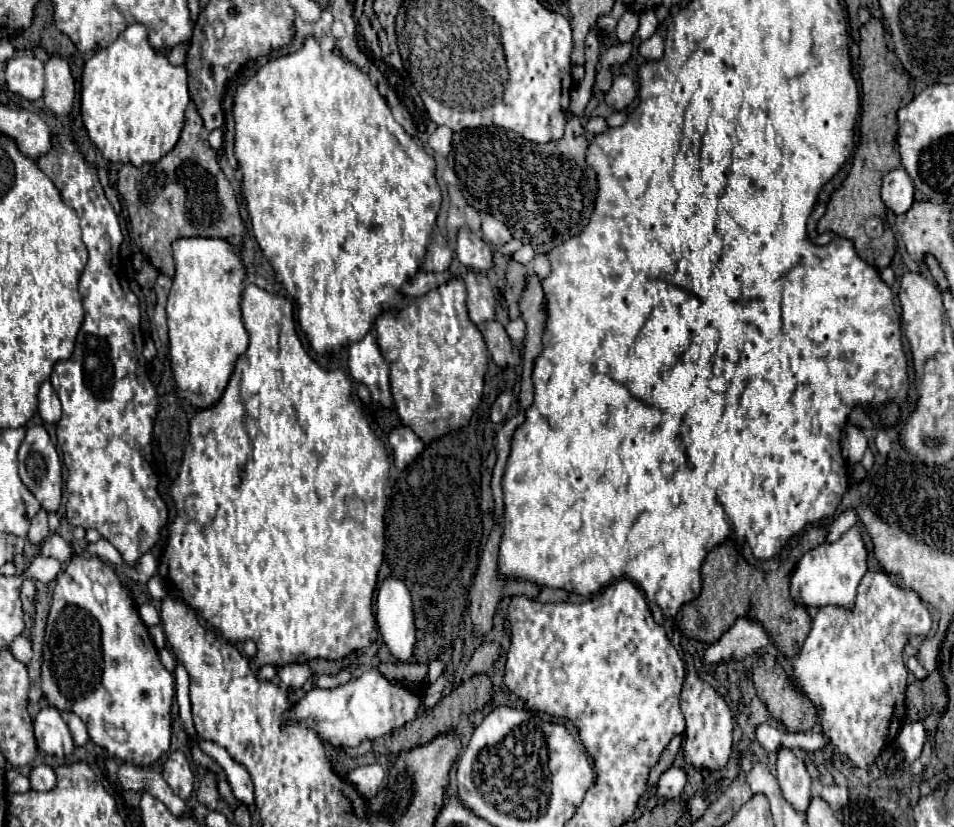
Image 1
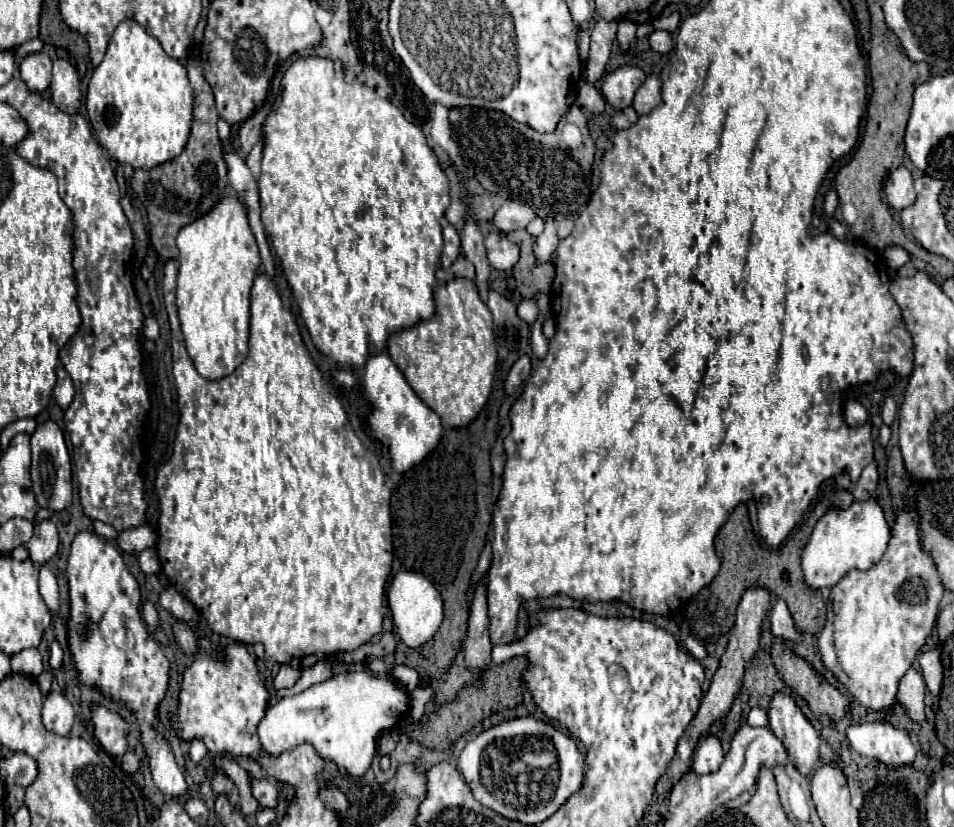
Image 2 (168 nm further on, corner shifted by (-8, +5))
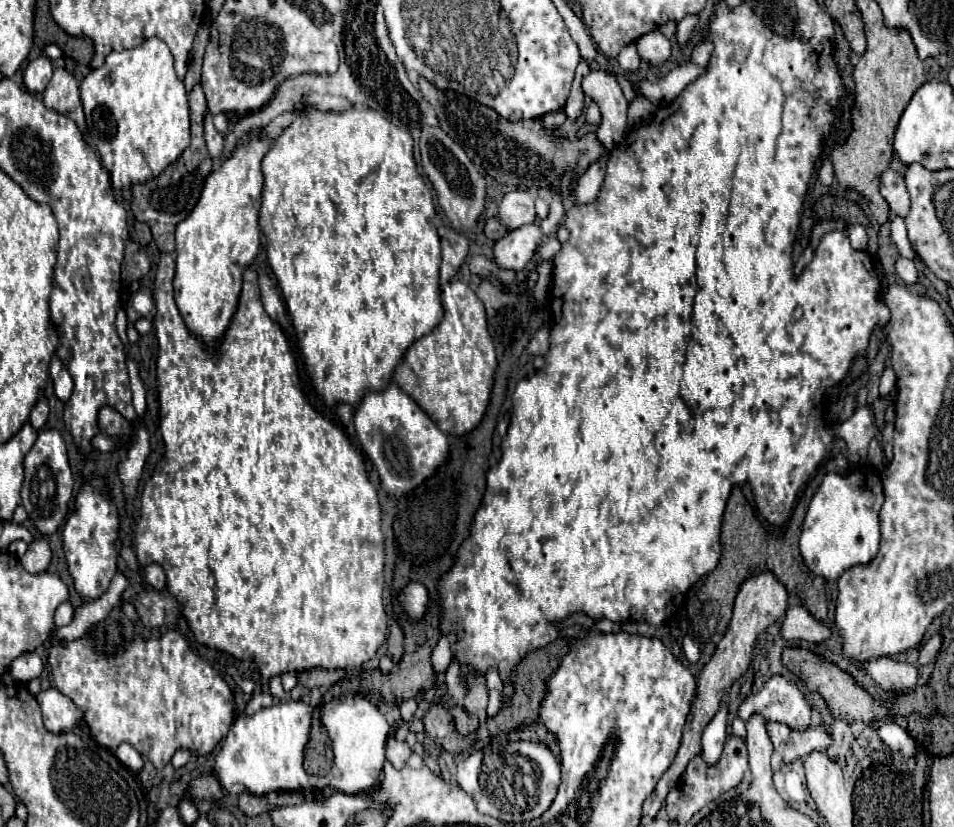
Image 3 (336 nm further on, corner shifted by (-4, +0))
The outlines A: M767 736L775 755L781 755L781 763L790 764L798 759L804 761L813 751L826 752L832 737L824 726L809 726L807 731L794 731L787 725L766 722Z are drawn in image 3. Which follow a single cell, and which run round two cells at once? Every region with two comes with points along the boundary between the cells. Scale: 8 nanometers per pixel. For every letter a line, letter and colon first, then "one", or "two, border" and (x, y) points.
A: one

